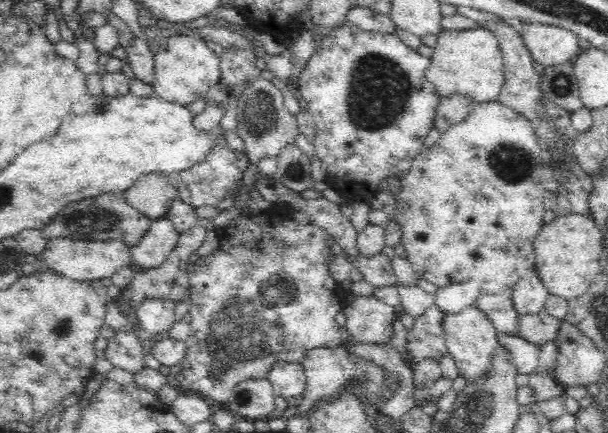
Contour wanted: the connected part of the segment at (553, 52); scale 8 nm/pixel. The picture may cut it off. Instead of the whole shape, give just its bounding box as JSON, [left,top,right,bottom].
[522,21,581,67]

